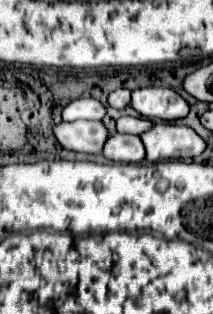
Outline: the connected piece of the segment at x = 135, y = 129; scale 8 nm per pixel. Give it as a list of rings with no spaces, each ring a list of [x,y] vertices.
[[[122,116],[116,120],[116,130],[126,134],[142,134],[152,128],[152,122],[148,118],[134,118],[134,116]]]

